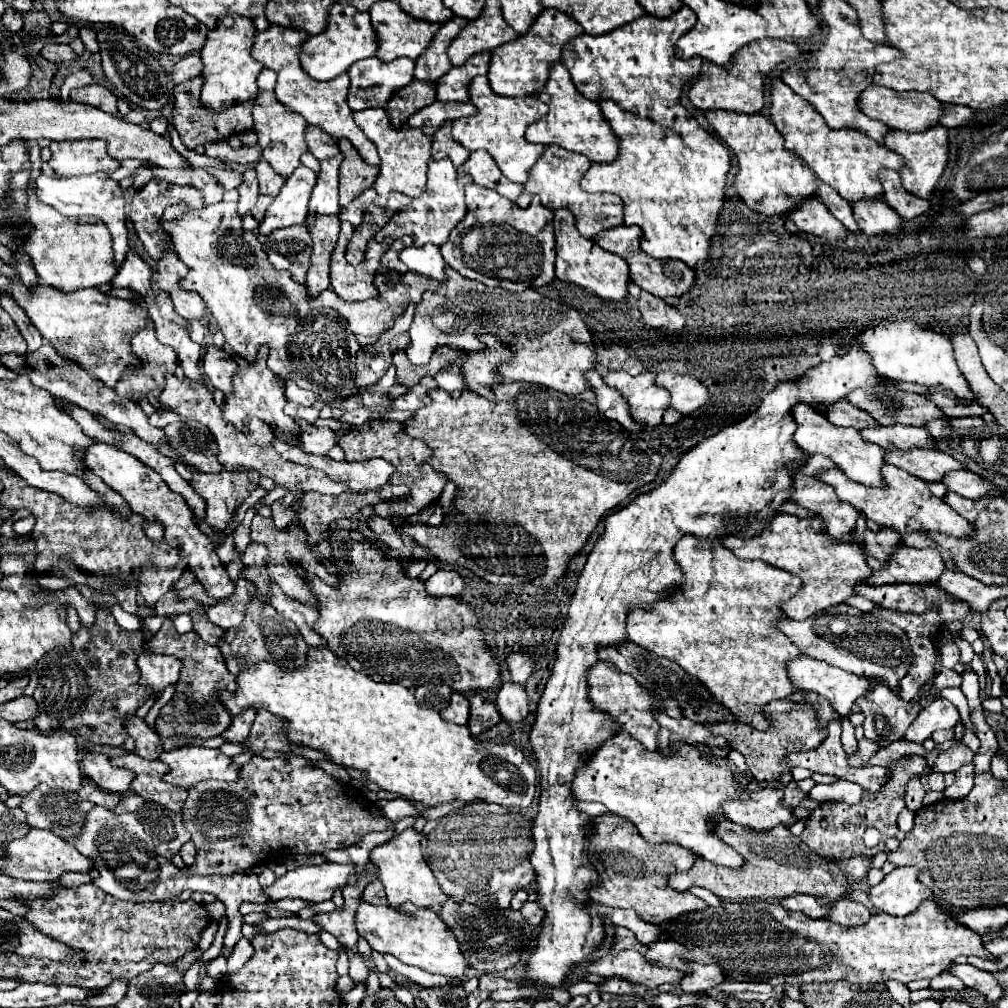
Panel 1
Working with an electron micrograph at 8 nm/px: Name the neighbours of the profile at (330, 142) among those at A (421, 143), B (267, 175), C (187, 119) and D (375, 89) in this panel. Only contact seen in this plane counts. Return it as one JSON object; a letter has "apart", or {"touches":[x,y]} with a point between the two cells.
{"A":"apart","B":"apart","C":"apart","D":"apart"}

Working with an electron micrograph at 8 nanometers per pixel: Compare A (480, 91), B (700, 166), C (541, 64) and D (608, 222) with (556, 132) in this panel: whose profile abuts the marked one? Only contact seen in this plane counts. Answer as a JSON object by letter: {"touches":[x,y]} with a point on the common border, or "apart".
{"A":{"touches":[525,131]},"B":{"touches":[613,132]},"C":{"touches":[548,76]},"D":{"touches":[570,151]}}

